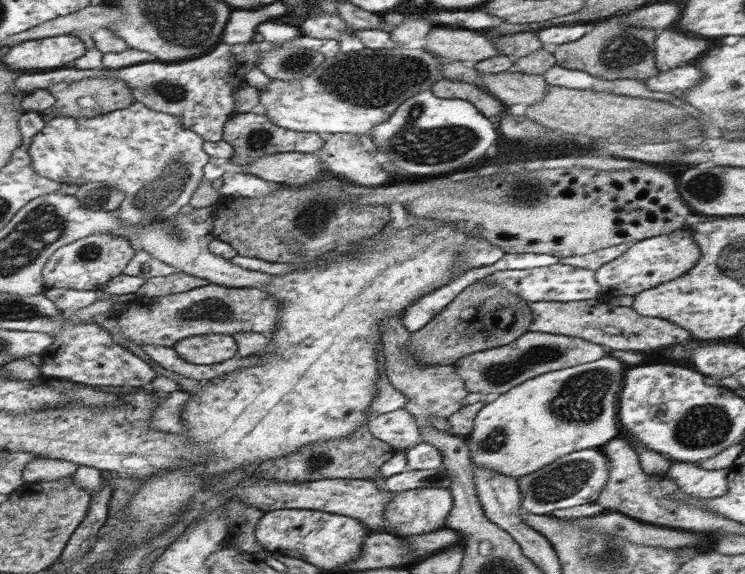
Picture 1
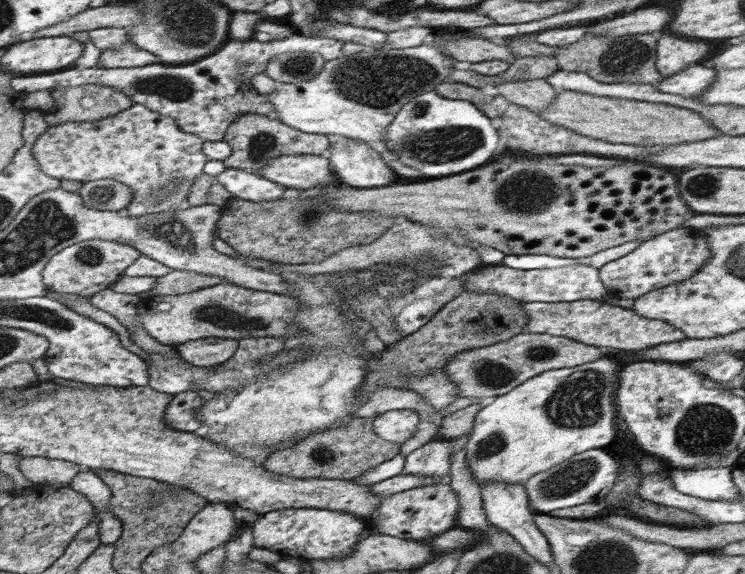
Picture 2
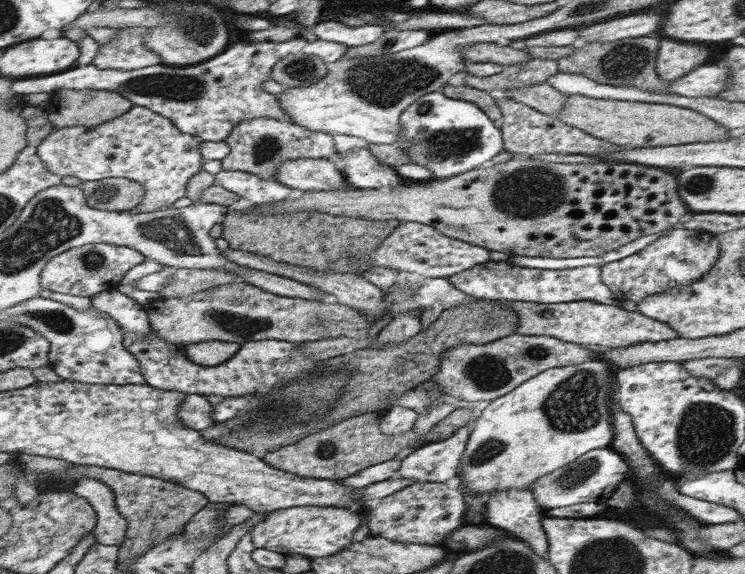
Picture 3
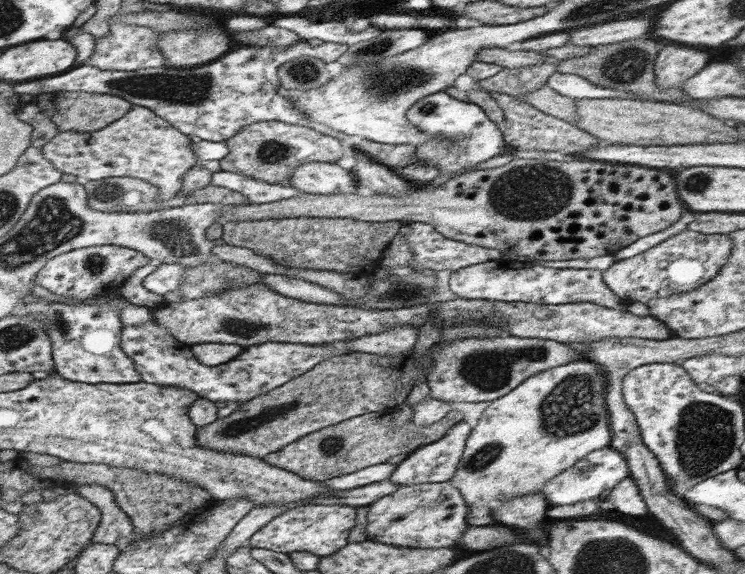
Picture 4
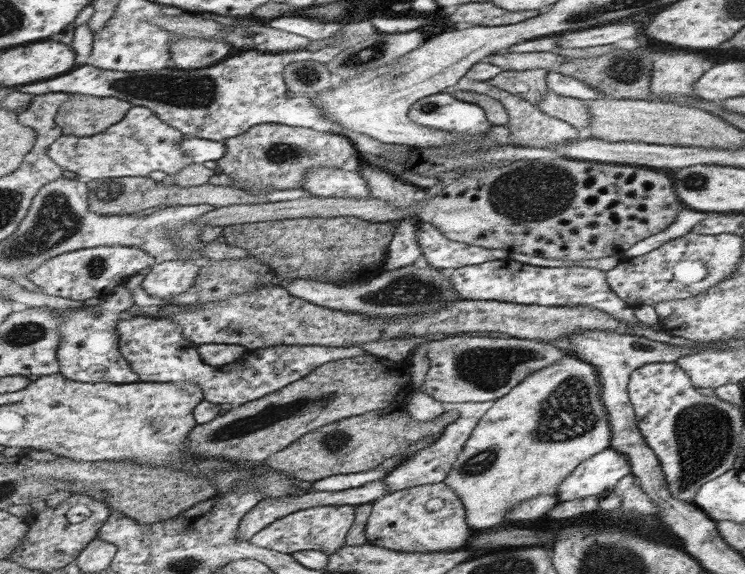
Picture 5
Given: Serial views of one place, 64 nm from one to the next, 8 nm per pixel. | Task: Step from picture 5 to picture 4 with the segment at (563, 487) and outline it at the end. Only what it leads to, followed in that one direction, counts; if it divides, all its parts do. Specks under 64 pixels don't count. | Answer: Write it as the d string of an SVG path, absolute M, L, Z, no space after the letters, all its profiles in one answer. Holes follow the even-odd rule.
M610 446L580 459L572 468L555 476L541 492L552 507L580 503L590 499L601 501L611 488L628 476L630 476L629 466L625 456Z

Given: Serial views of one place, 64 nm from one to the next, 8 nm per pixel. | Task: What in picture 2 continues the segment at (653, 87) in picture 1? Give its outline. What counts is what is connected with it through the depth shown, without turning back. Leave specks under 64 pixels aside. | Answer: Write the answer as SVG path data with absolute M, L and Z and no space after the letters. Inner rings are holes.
M699 64L662 78L662 81L656 84L656 88L662 92L681 94L684 97L696 97L707 92L714 81L716 81L716 72Z

